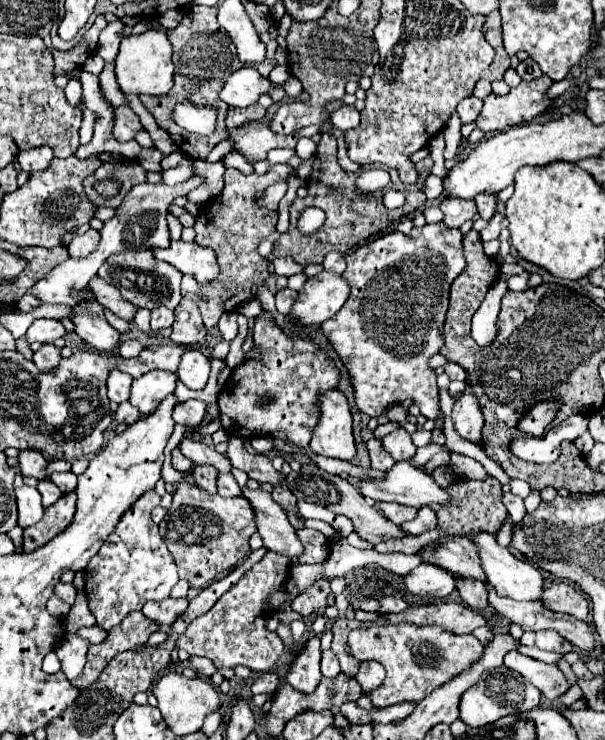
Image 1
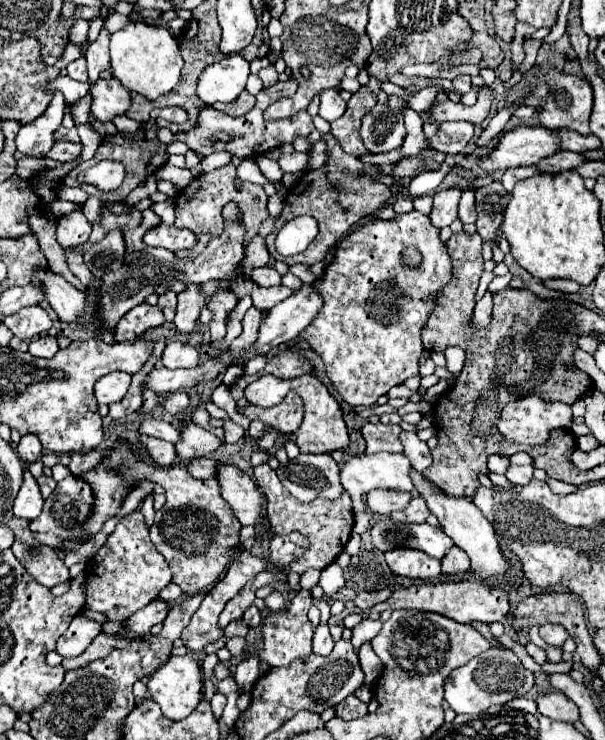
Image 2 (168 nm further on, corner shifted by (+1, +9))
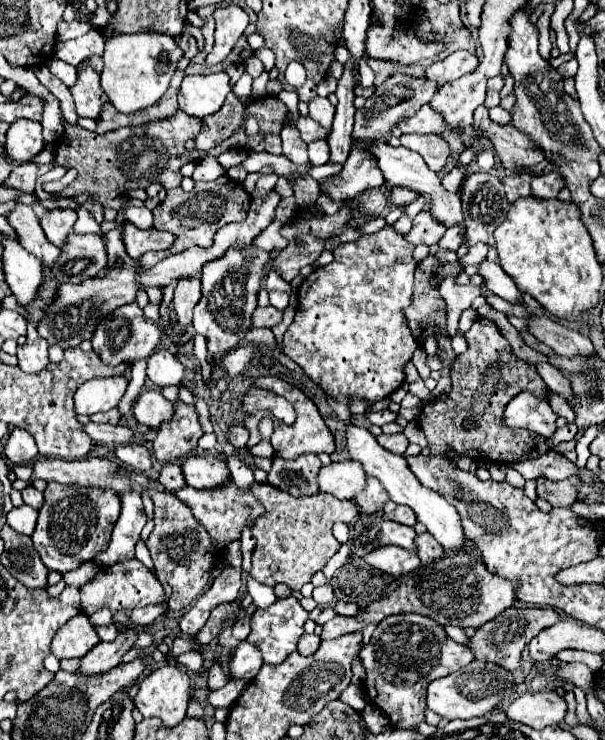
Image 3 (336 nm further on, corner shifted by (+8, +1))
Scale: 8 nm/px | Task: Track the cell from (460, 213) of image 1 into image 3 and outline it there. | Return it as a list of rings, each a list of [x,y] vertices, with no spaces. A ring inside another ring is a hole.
[[[422,210],[418,216],[414,216],[414,226],[406,234],[406,240],[410,240],[410,244],[414,244],[414,246],[418,246],[418,244],[432,246],[432,244],[440,242],[444,232],[446,232],[444,224],[440,224],[428,210]]]

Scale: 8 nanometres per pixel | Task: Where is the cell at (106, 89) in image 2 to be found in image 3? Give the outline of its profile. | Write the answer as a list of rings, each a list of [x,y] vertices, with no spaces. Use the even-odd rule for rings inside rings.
[[[92,68],[82,70],[78,74],[78,84],[70,88],[70,92],[74,96],[76,112],[80,118],[92,118],[92,120],[100,118],[100,110],[108,100],[106,100],[106,94],[102,92],[98,72],[94,72]],[[102,94],[104,94],[104,100],[102,100]]]

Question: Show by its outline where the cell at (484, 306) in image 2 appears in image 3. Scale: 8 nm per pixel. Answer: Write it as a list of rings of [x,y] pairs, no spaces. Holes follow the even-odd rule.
[[[468,308],[468,310],[464,310],[462,316],[460,316],[460,330],[462,330],[462,332],[468,332],[470,326],[472,326],[476,320],[478,320],[478,312],[476,312],[476,308]]]

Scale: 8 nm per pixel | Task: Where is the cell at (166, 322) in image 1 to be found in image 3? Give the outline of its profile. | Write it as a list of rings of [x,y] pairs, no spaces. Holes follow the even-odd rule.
[[[126,304],[126,308],[116,308],[102,324],[98,324],[94,336],[92,336],[92,346],[94,352],[106,362],[106,364],[120,364],[120,362],[134,362],[148,358],[154,348],[158,346],[160,340],[160,330],[152,320],[148,320],[138,304]]]

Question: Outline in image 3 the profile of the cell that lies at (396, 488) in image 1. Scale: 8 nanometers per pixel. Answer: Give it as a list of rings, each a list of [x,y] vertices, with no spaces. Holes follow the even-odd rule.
[[[356,460],[332,462],[318,472],[320,492],[328,492],[336,498],[354,500],[366,488],[366,472]]]

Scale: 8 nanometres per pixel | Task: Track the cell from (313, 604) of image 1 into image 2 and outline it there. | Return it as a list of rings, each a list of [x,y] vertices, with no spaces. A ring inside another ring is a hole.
[[[267,464],[257,466],[253,470],[253,480],[263,490],[265,498],[267,498],[267,522],[269,522],[267,534],[269,534],[269,538],[285,536],[285,534],[291,534],[291,532],[299,532],[299,534],[303,534],[309,540],[309,548],[303,552],[301,560],[293,562],[291,570],[297,572],[297,574],[303,574],[309,568],[323,570],[331,562],[335,562],[335,558],[343,552],[347,540],[351,538],[351,528],[353,528],[351,496],[347,492],[343,492],[343,496],[337,498],[337,500],[317,498],[313,502],[299,502],[289,492],[285,492],[285,488],[279,482],[277,474]]]

